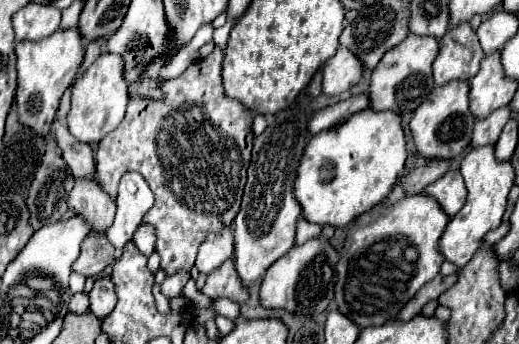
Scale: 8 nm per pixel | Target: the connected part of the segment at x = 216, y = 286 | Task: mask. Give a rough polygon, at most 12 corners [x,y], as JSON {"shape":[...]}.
{"shape":[[233,259],[207,275],[199,293],[229,297],[239,305],[249,287],[237,277]]}

